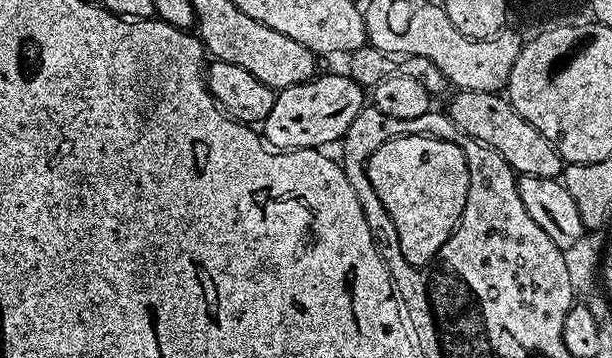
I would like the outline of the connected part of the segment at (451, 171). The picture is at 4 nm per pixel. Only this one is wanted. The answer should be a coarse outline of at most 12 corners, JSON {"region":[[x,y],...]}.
{"region":[[432,135],[366,163],[404,261],[425,268],[468,201],[464,153]]}

